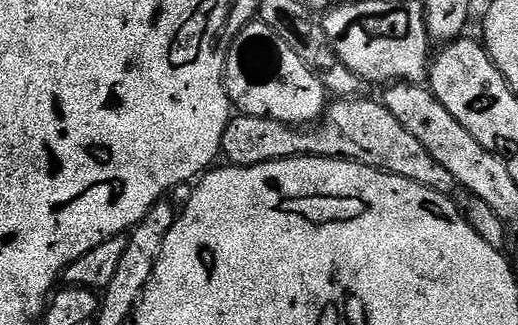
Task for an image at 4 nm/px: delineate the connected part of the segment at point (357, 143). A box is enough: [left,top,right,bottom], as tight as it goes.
[220,100,457,195]

